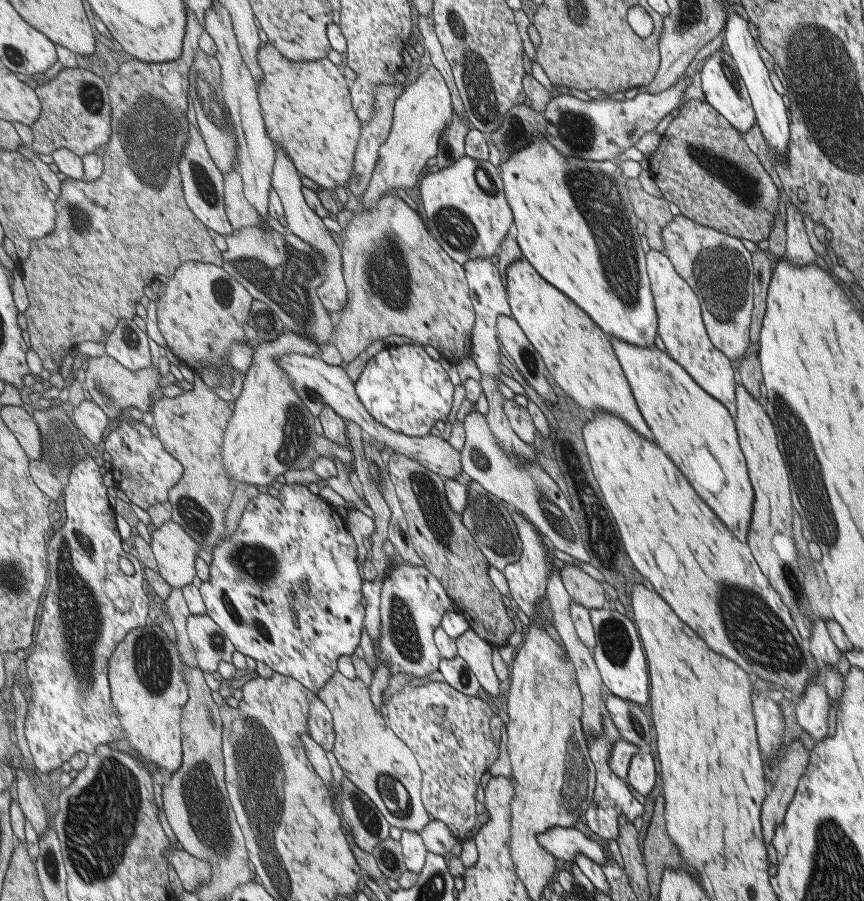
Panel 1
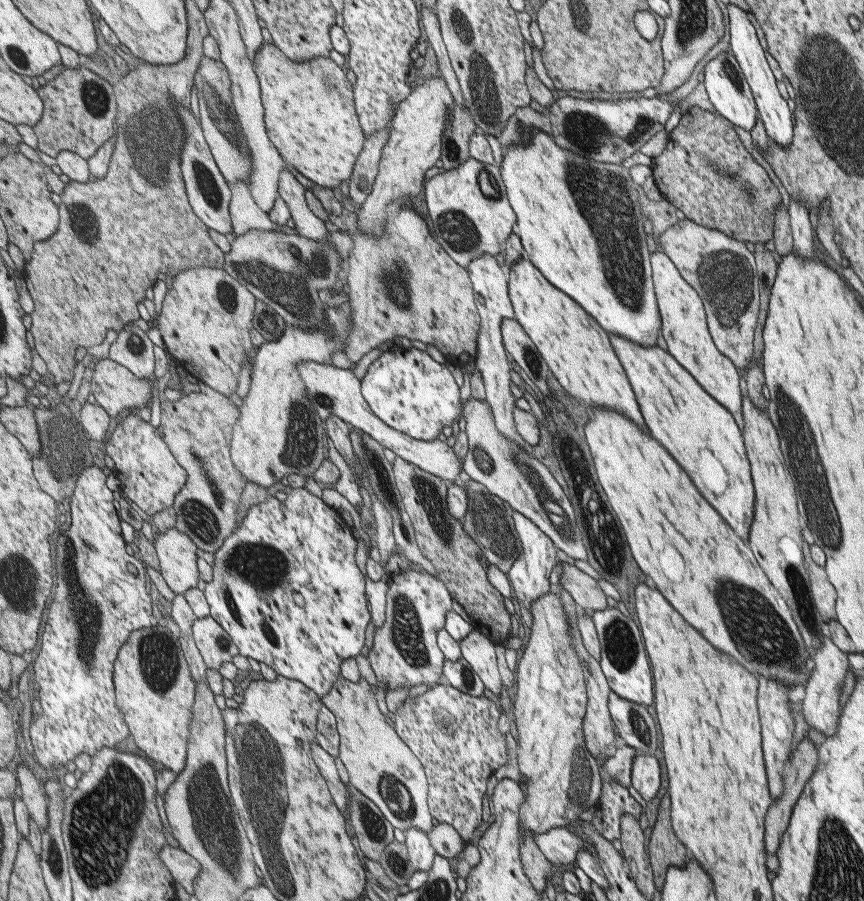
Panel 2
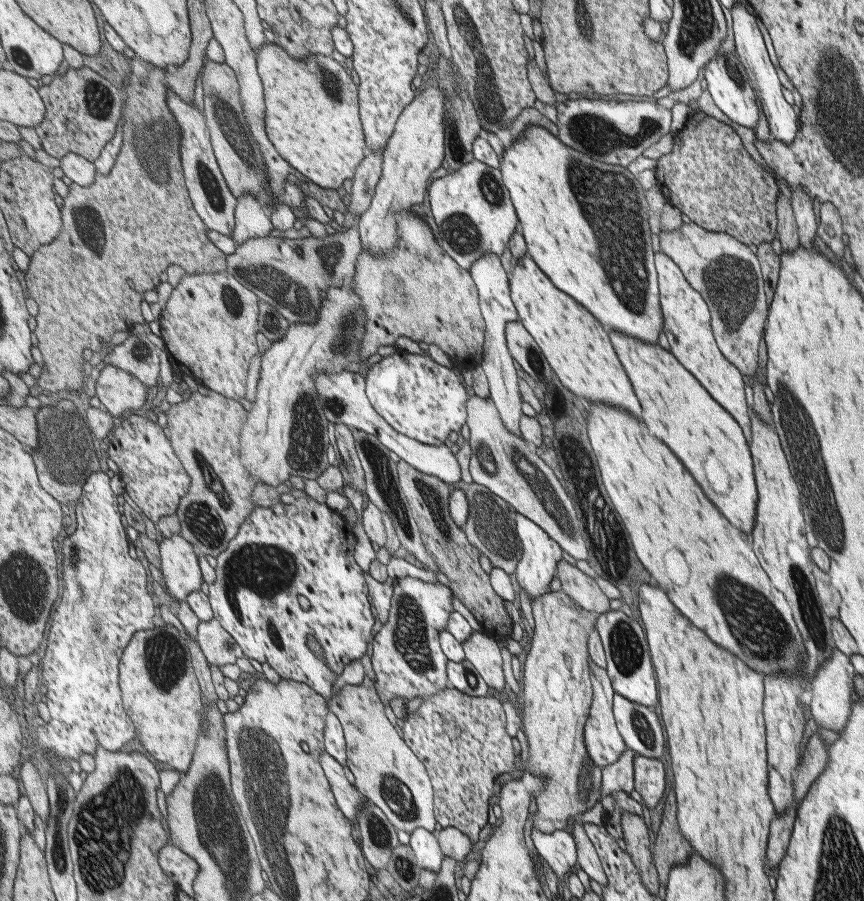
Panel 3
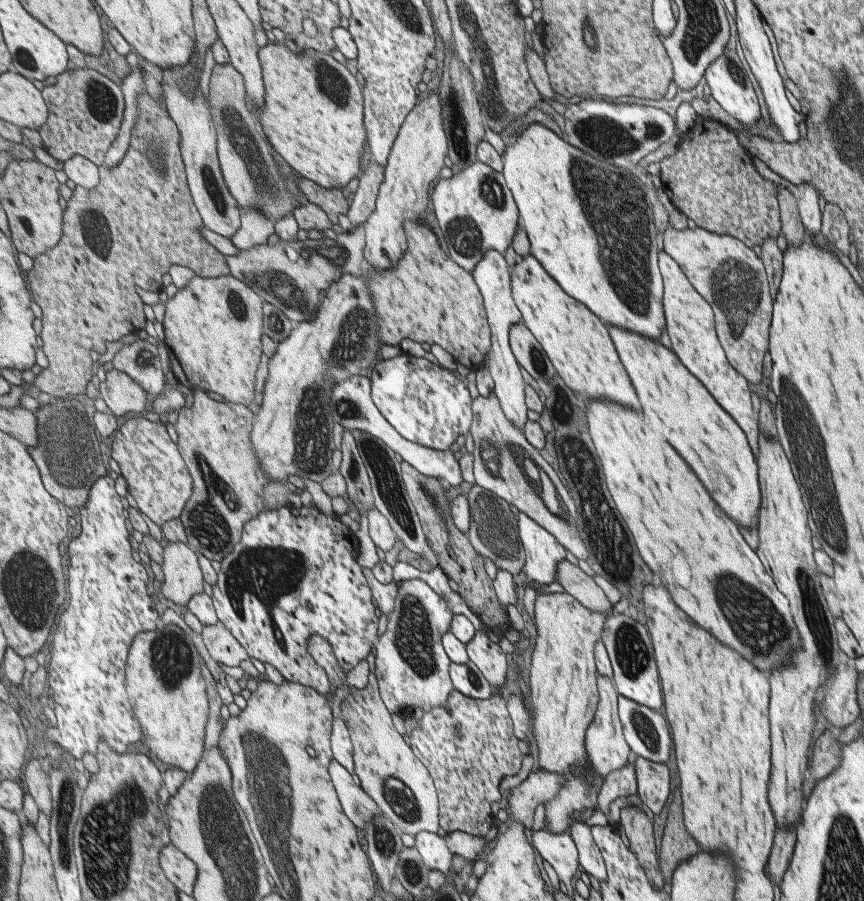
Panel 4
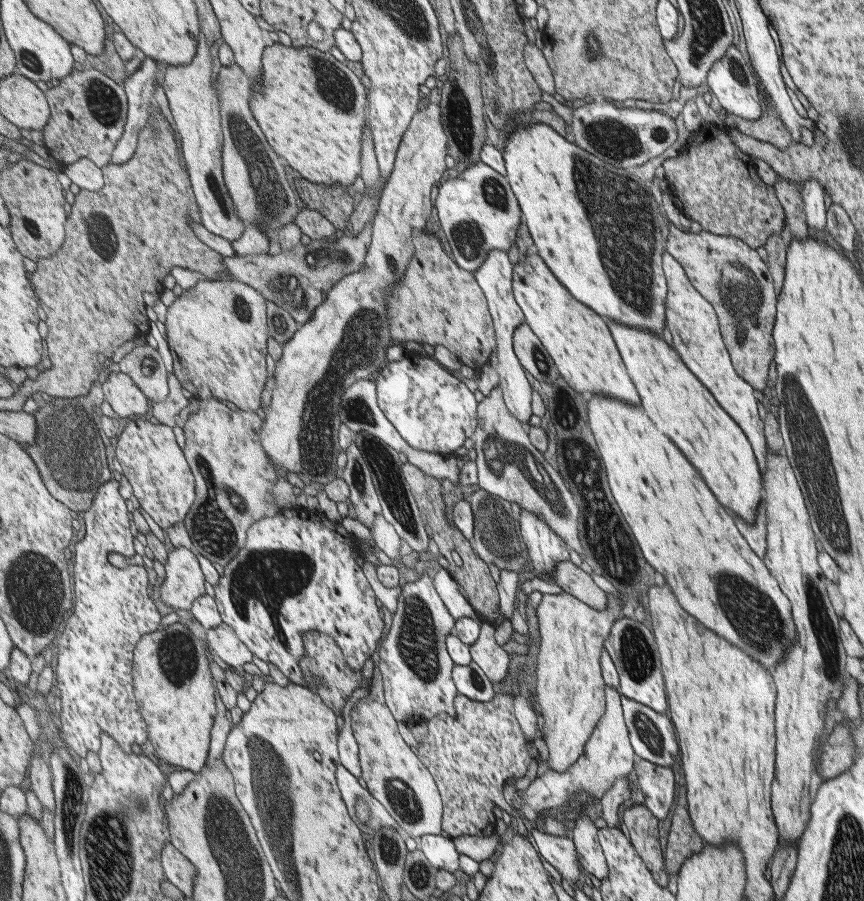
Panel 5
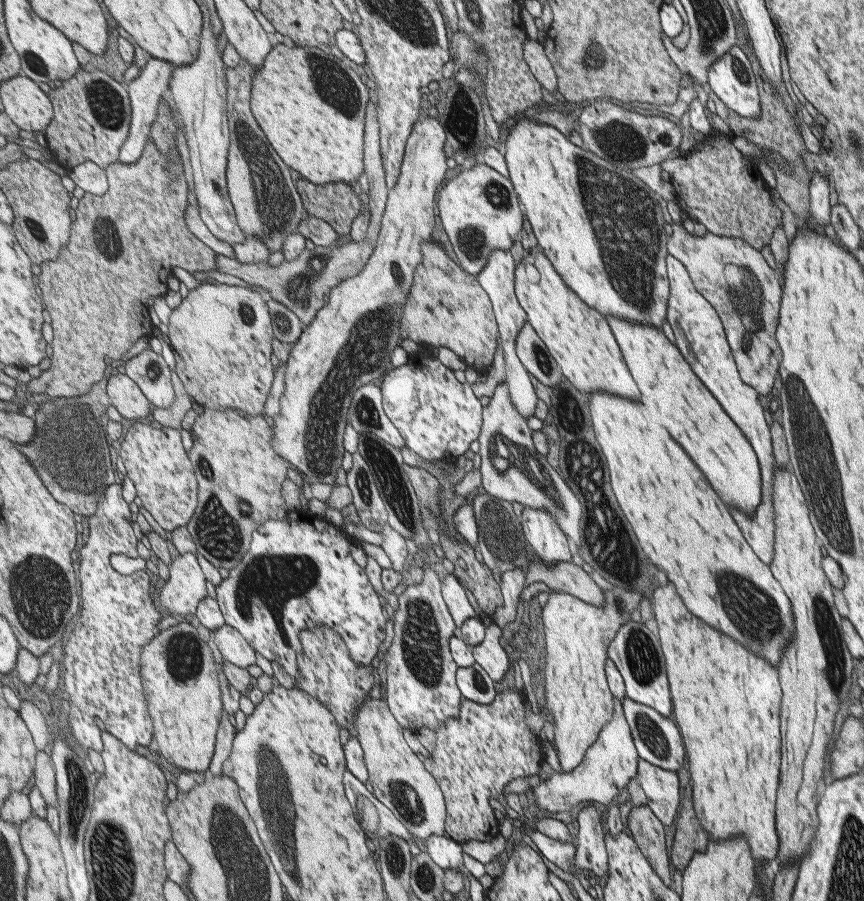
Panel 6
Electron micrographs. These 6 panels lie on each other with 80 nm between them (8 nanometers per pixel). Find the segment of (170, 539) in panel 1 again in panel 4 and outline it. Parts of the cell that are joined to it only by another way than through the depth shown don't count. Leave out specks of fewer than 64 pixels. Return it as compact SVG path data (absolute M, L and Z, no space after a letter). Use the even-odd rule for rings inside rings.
M166 542L167 550L163 554L161 569L163 582L160 583L160 592L170 601L179 606L188 607L188 602L196 595L203 593L205 586L204 572L202 571L198 552L185 542Z

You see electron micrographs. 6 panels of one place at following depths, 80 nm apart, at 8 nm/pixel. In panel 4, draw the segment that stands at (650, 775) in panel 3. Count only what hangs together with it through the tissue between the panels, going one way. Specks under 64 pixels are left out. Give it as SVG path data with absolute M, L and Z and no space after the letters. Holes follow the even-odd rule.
M633 756L636 776L636 794L641 803L659 815L669 798L669 770L661 762Z

